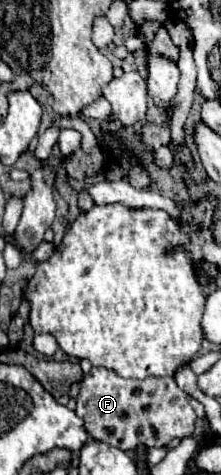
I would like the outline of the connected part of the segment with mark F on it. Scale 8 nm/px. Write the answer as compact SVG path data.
M93 367L81 381L81 391L77 397L75 413L85 421L83 427L87 429L91 439L107 441L123 451L135 449L137 445L145 447L163 447L171 439L189 437L193 435L197 415L187 399L187 393L181 391L173 377L147 377L147 379L123 379L115 371L105 367Z

